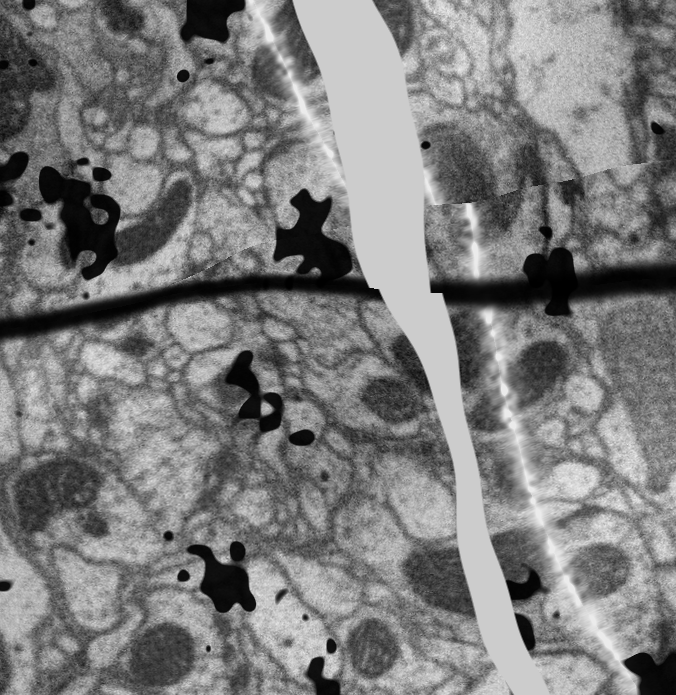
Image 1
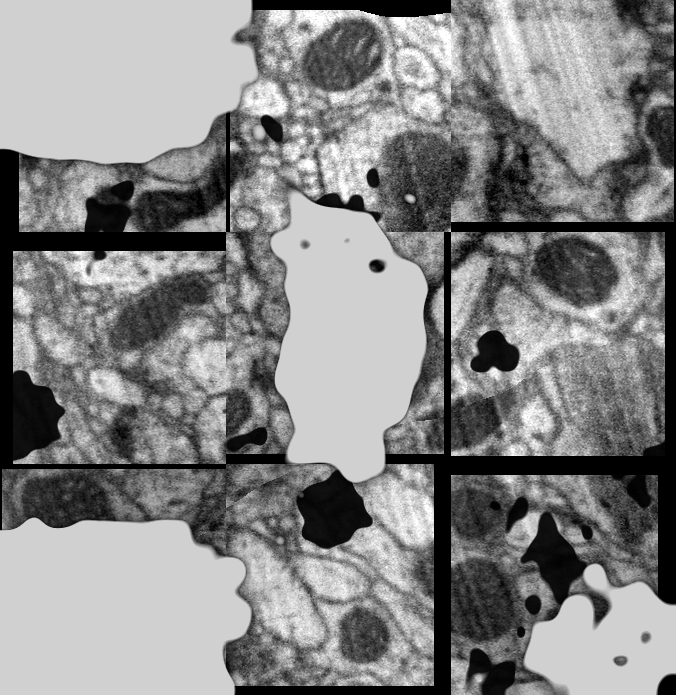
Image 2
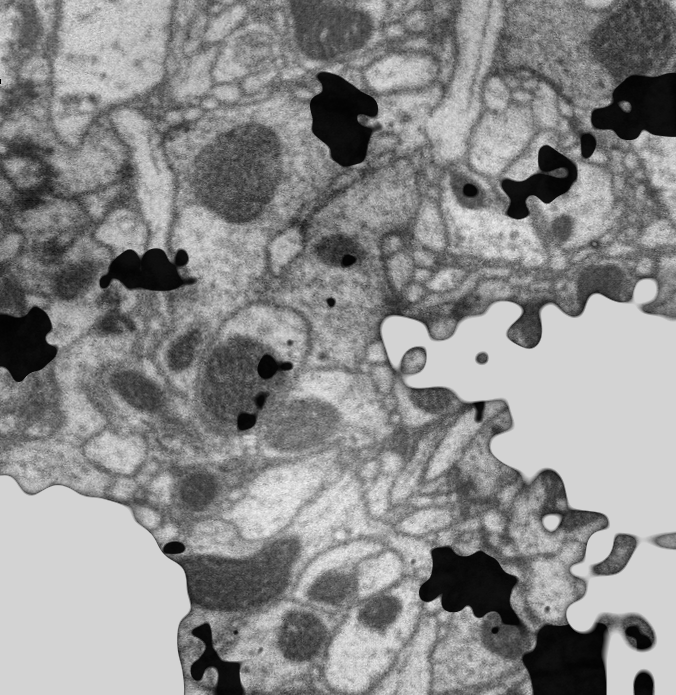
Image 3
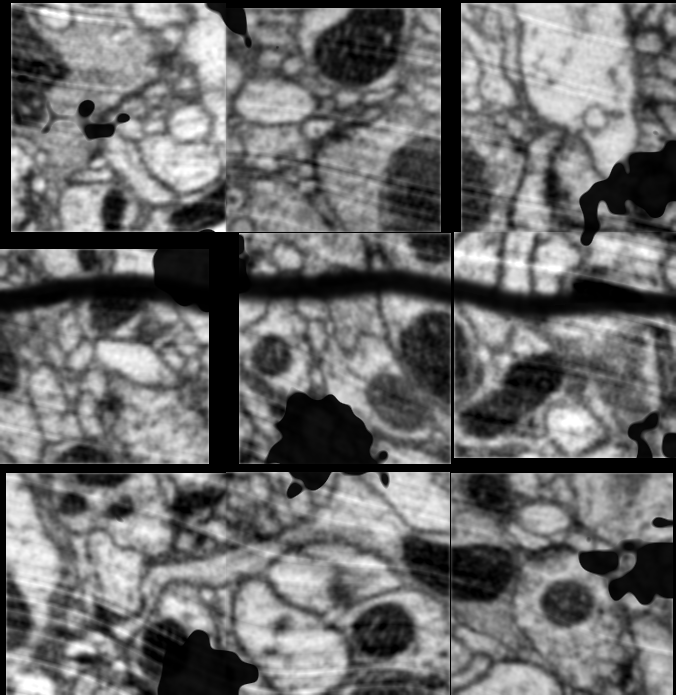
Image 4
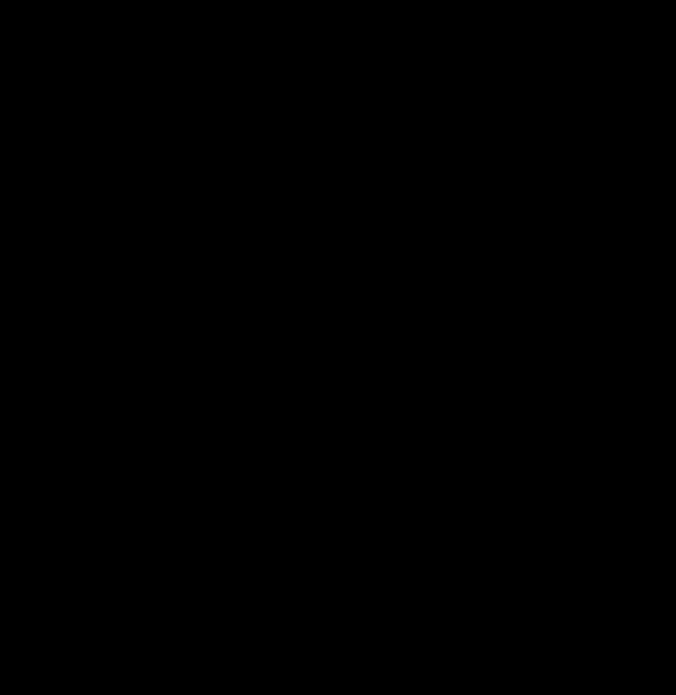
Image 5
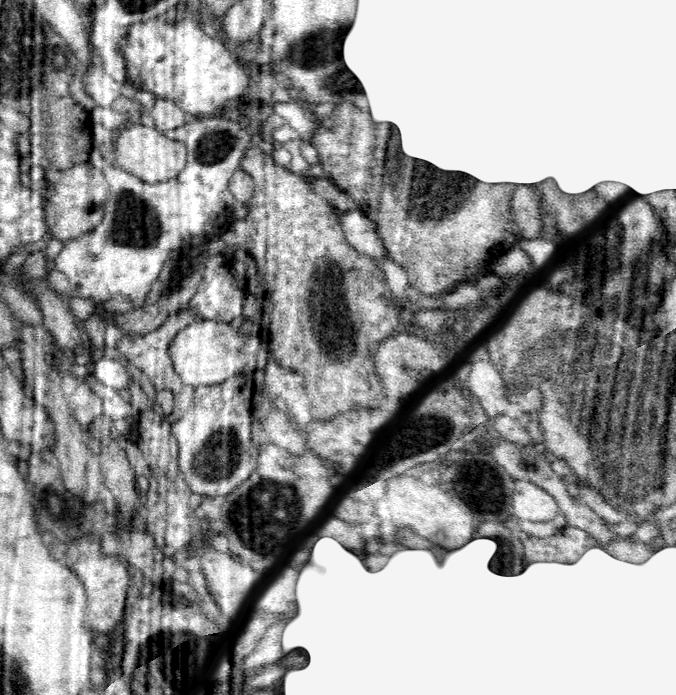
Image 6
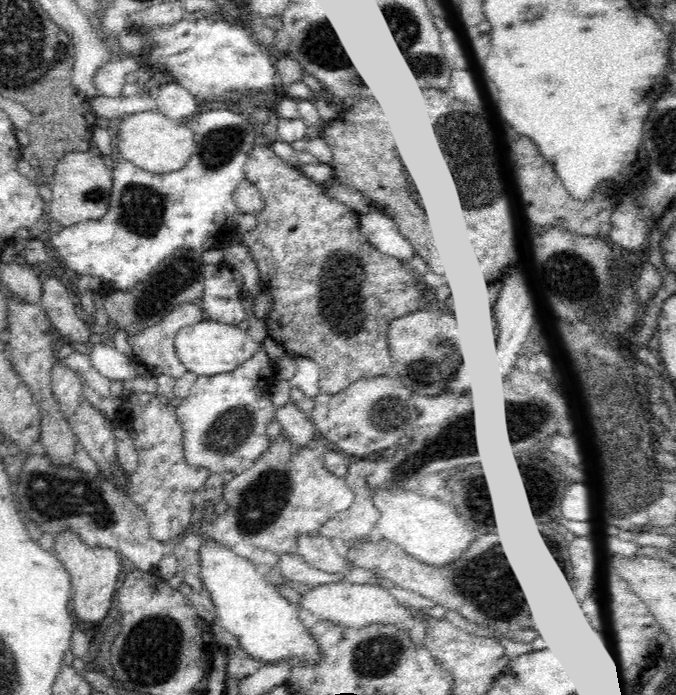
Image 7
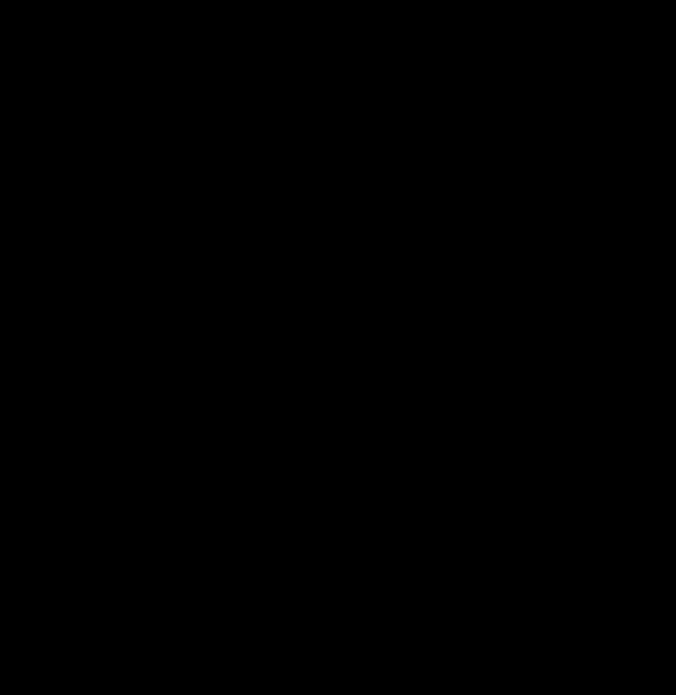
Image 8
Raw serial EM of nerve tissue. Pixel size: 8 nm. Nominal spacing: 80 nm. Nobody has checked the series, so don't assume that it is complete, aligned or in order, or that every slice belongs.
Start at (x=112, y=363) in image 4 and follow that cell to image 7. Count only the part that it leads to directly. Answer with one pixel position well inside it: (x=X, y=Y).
(x=105, y=358)

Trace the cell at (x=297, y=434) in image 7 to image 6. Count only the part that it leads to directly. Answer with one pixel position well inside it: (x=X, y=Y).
(x=282, y=431)

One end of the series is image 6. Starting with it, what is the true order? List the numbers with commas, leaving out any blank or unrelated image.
6, 7, 2, 1, 4, 3

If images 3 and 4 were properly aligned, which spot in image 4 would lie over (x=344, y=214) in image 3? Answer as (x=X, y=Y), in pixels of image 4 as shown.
(x=340, y=237)

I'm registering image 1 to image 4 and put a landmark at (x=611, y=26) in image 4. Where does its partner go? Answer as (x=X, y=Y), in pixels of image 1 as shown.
(x=596, y=12)

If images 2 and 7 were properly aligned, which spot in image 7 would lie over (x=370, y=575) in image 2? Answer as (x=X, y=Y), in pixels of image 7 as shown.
(x=383, y=589)

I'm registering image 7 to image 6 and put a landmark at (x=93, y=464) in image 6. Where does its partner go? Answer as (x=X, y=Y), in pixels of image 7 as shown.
(x=76, y=442)

